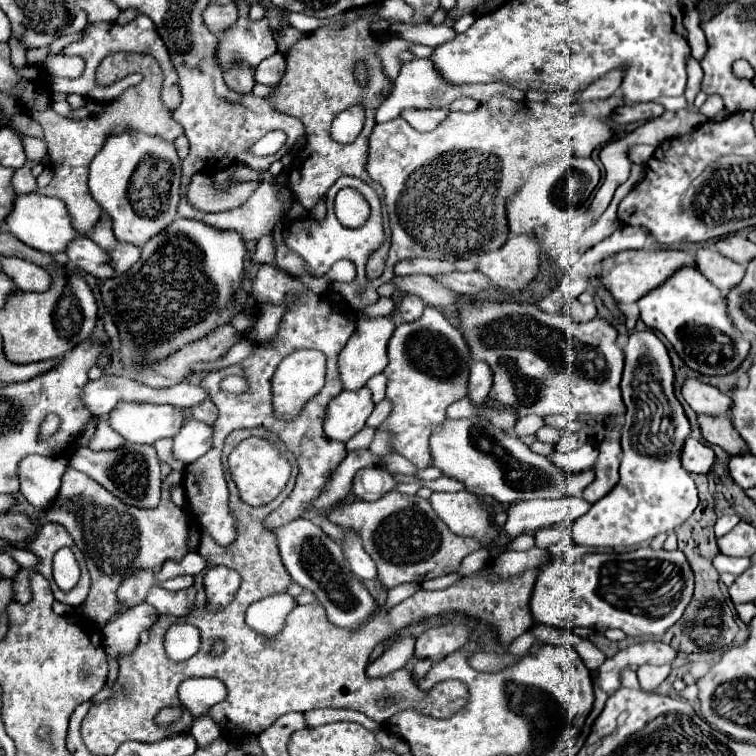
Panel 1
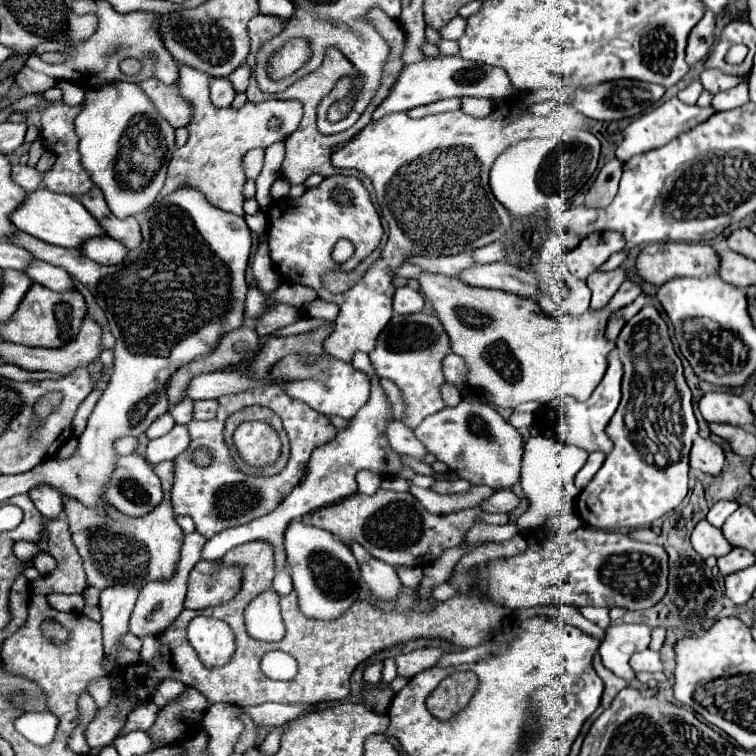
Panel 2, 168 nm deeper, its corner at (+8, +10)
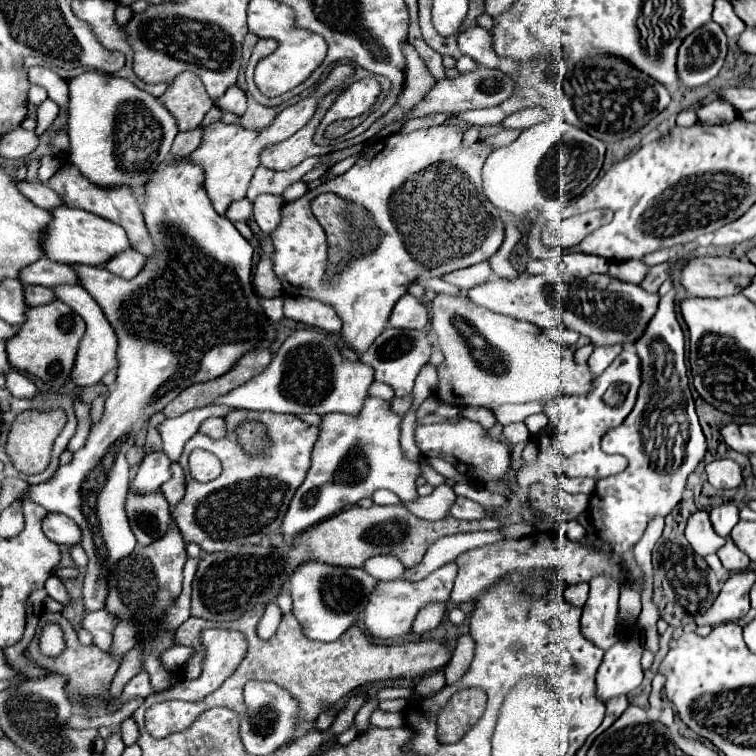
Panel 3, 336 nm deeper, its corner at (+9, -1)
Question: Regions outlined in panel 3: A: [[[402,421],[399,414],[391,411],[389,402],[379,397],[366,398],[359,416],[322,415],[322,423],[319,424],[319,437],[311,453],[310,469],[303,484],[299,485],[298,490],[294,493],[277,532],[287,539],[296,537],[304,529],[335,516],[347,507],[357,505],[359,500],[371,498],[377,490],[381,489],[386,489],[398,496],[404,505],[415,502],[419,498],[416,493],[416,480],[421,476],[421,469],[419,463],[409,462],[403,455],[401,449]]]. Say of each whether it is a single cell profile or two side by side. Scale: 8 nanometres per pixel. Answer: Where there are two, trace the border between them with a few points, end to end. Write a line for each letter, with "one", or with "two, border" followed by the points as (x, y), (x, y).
A: one

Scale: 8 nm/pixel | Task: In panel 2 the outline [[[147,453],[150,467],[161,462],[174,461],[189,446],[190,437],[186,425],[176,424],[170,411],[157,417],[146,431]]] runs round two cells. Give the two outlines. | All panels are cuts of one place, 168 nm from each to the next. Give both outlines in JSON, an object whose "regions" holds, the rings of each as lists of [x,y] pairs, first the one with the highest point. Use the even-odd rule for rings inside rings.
{"regions":[[[[170,411],[163,413],[163,415],[157,417],[157,419],[149,425],[144,437],[145,439],[150,440],[166,435],[166,433],[172,431],[175,424],[175,420]]],[[[175,424],[172,431],[166,435],[146,441],[147,453],[145,458],[150,467],[155,467],[161,462],[174,461],[177,456],[189,446],[190,437],[186,425]]]]}

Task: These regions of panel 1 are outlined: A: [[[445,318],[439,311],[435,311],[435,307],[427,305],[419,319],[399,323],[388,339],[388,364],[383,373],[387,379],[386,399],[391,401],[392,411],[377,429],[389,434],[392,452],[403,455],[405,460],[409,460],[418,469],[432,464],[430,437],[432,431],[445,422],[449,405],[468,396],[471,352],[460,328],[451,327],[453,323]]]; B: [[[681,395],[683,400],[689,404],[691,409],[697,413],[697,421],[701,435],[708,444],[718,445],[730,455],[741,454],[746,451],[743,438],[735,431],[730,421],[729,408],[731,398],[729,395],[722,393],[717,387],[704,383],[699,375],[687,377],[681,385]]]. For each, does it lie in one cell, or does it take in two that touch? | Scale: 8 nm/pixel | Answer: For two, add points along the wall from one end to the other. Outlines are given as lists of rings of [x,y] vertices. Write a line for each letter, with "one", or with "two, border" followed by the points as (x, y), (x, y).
A: one
B: two, border (697, 414), (723, 414), (729, 416)

